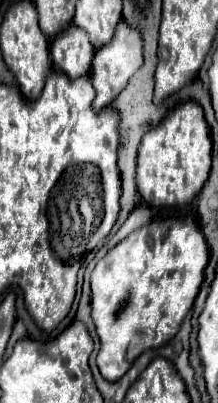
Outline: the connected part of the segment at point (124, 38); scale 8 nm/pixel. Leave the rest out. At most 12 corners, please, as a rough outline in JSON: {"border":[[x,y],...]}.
{"border":[[118,25],[96,51],[94,111],[108,107],[142,65],[142,37]]}

